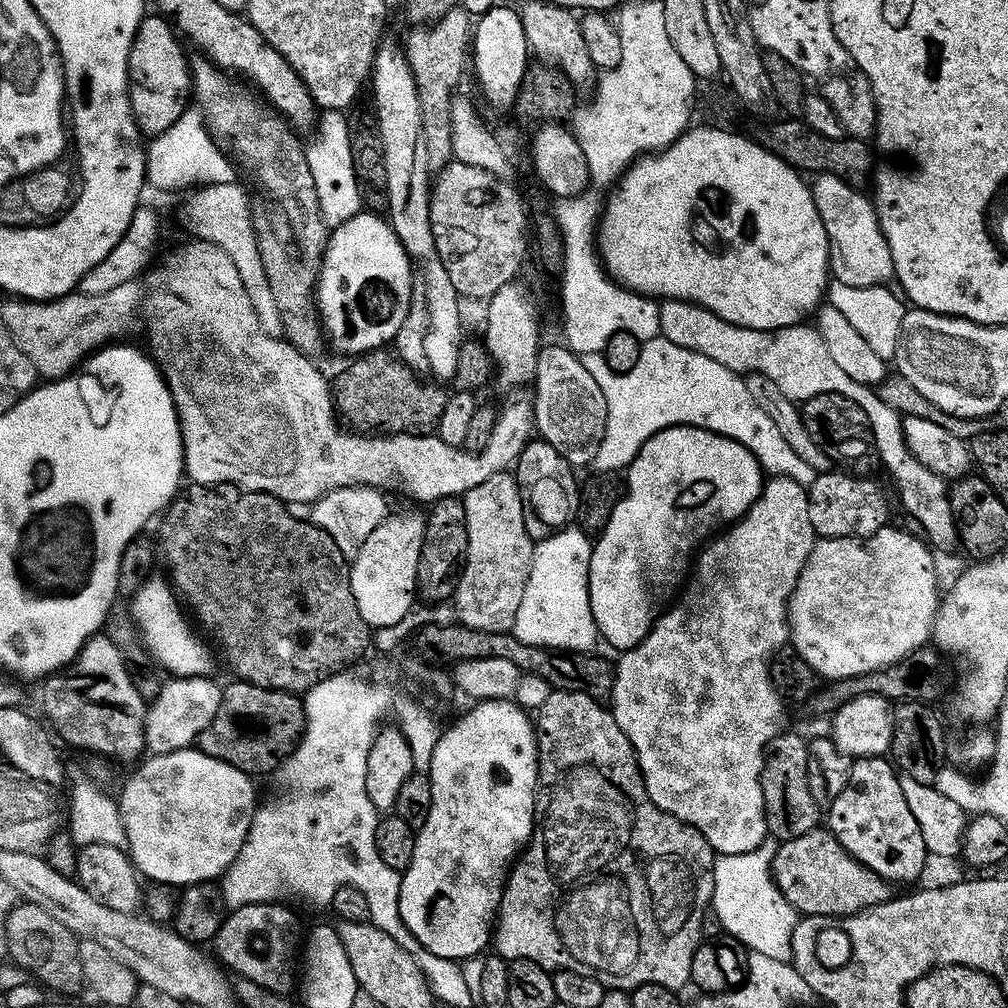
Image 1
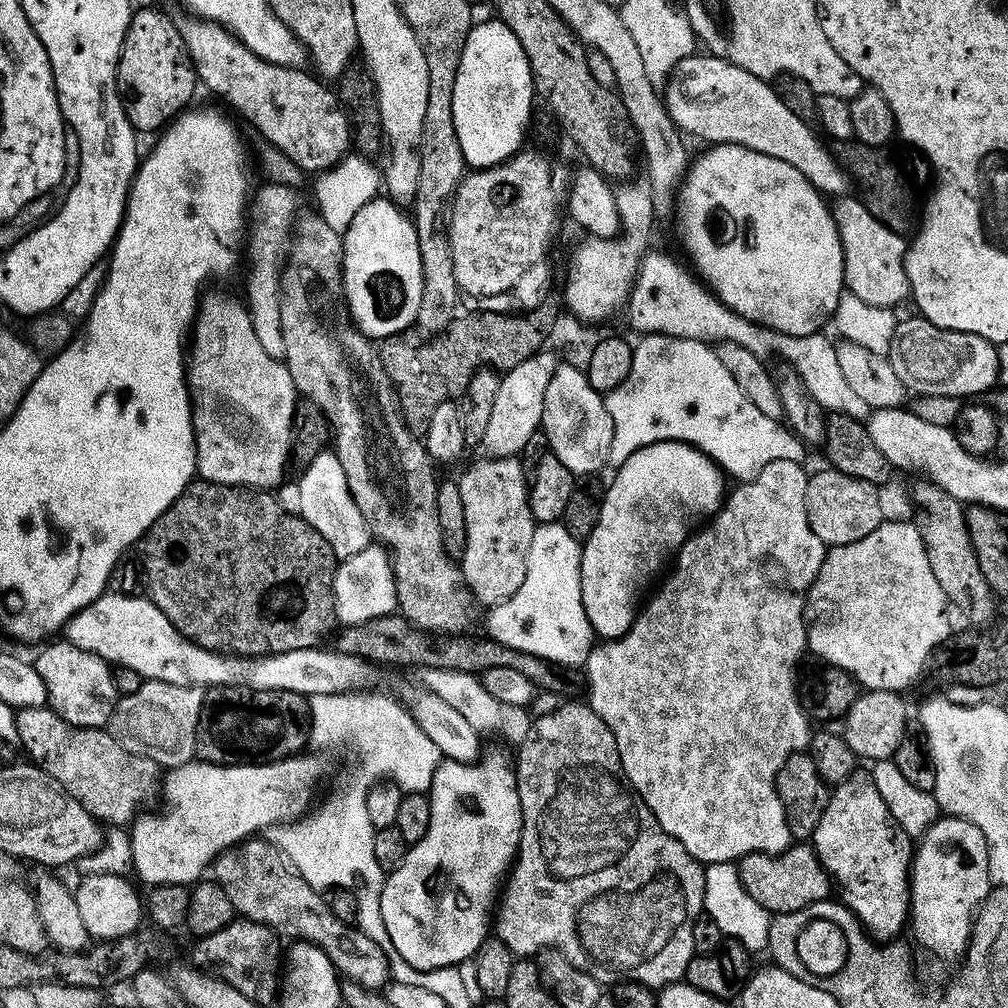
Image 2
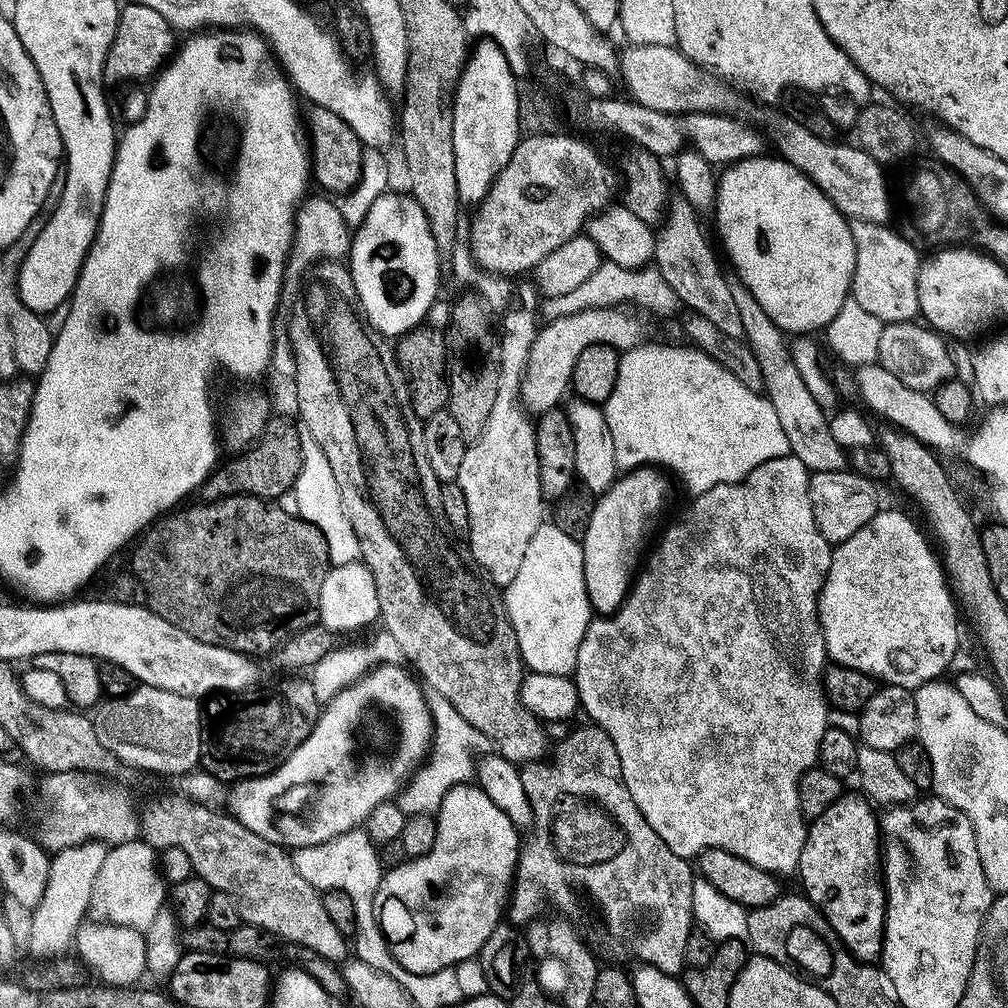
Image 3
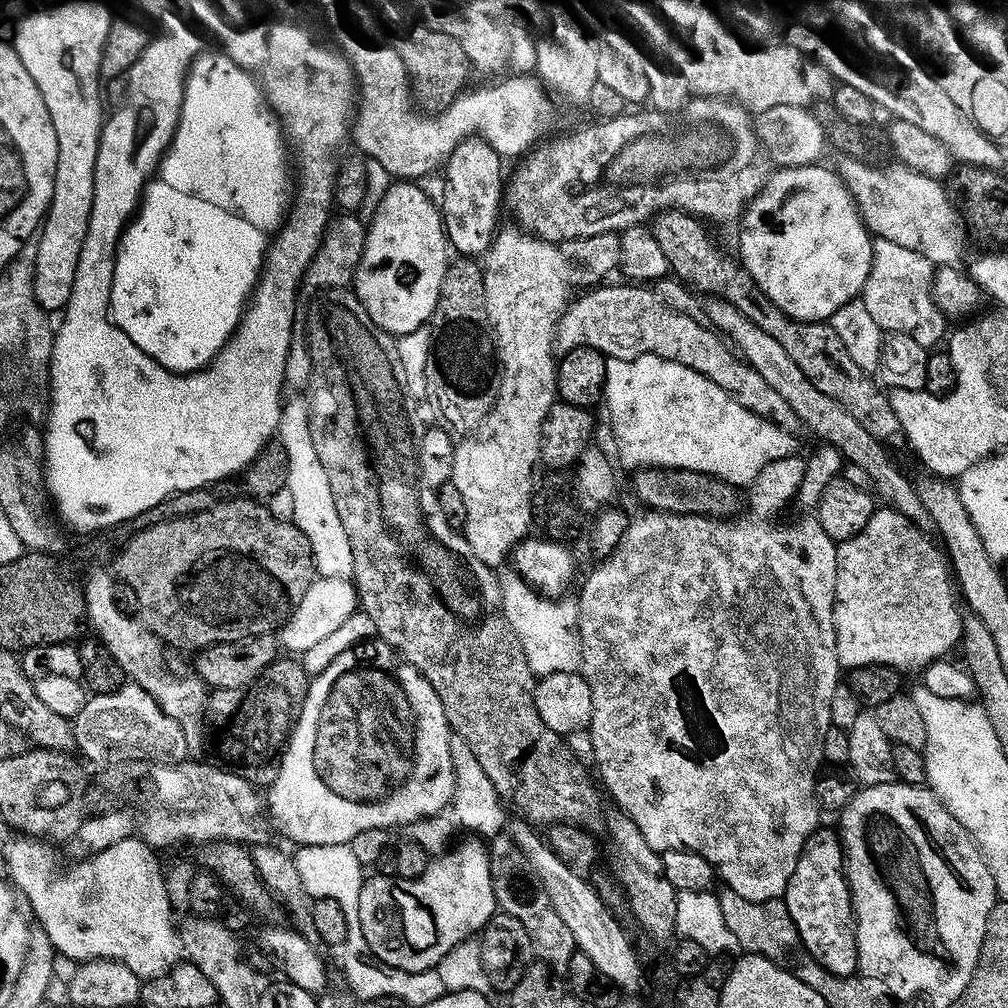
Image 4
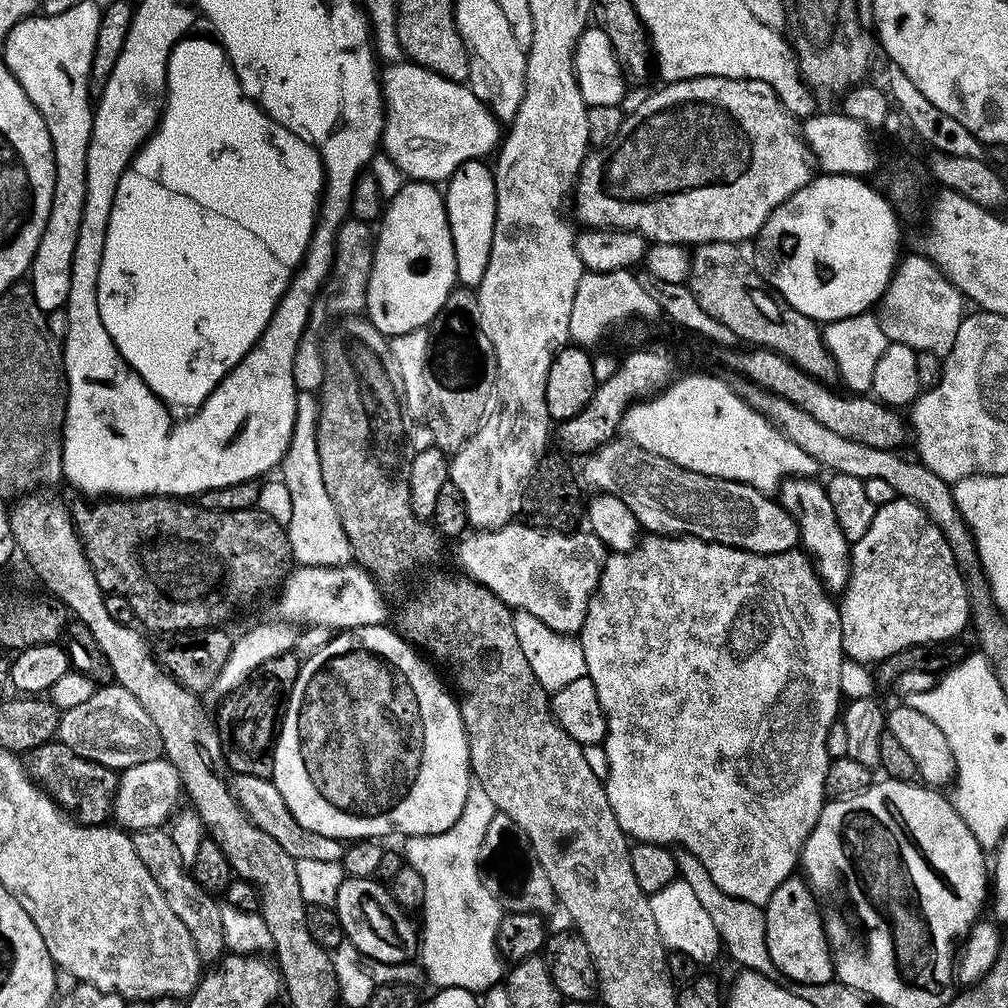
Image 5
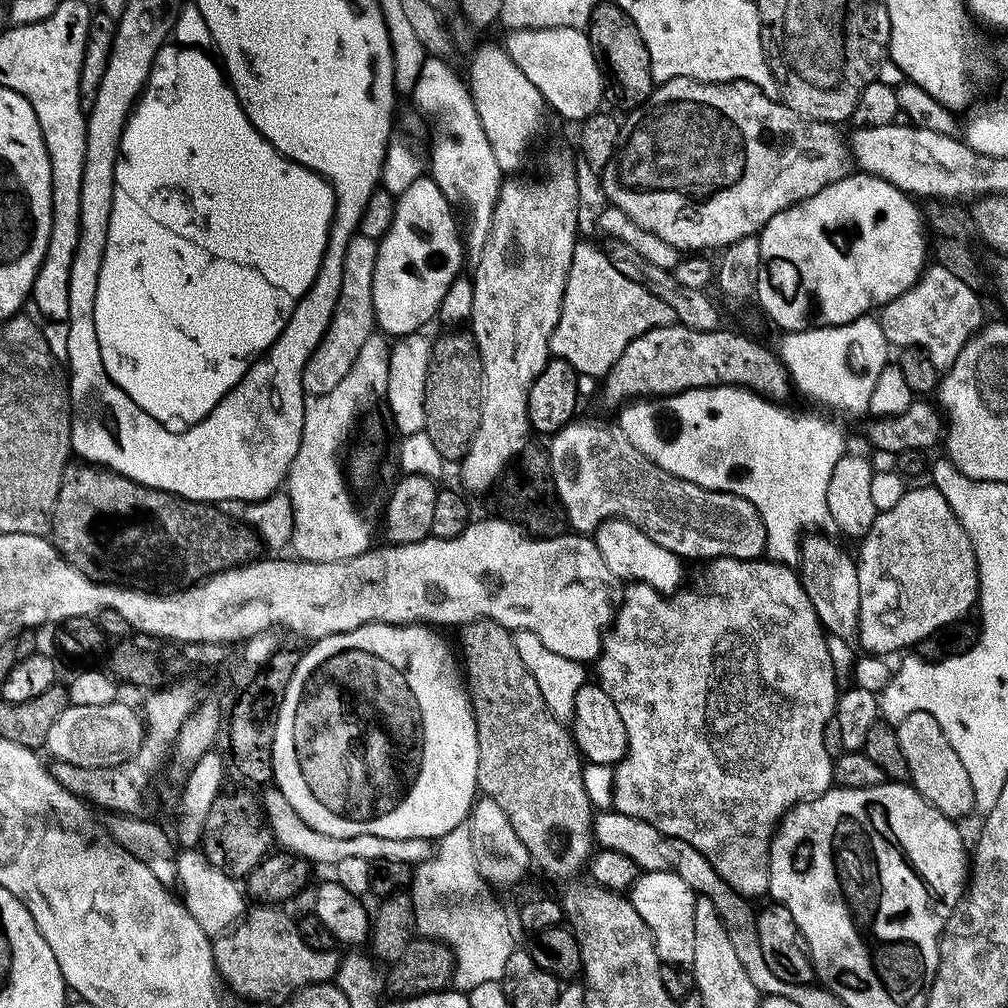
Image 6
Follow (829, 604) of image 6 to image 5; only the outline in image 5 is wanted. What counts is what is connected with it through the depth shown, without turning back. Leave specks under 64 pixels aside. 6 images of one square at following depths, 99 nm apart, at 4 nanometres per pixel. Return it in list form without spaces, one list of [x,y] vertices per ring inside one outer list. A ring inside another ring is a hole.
[[[788,477],[776,491],[776,500],[797,522],[803,551],[811,558],[821,583],[832,594],[841,593],[848,585],[852,569],[851,543],[842,534],[834,515],[827,489],[811,477]]]

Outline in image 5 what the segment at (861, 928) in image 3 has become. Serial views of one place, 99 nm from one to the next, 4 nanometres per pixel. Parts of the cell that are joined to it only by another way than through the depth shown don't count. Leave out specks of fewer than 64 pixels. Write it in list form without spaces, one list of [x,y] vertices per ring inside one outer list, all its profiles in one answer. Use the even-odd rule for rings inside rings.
[[[799,875],[789,876],[782,882],[782,886],[778,886],[778,890],[774,890],[774,894],[770,894],[768,903],[763,905],[763,909],[766,918],[766,948],[773,969],[777,973],[781,972],[785,976],[783,977],[785,981],[793,980],[788,982],[796,986],[833,983],[832,949],[828,947],[828,936],[824,933],[824,921],[818,901],[807,883]]]

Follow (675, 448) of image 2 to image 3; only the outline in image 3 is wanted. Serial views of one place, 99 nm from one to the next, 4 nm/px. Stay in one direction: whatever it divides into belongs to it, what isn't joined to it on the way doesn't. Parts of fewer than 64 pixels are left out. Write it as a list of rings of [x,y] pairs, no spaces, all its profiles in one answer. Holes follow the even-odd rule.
[[[652,466],[625,471],[596,500],[590,526],[582,541],[586,594],[592,604],[593,613],[611,616],[619,610],[628,596],[628,589],[631,588],[641,567],[642,557],[649,547],[648,539],[651,538],[652,531],[653,536],[657,531],[656,523],[664,512],[668,484],[659,474],[661,475]]]

